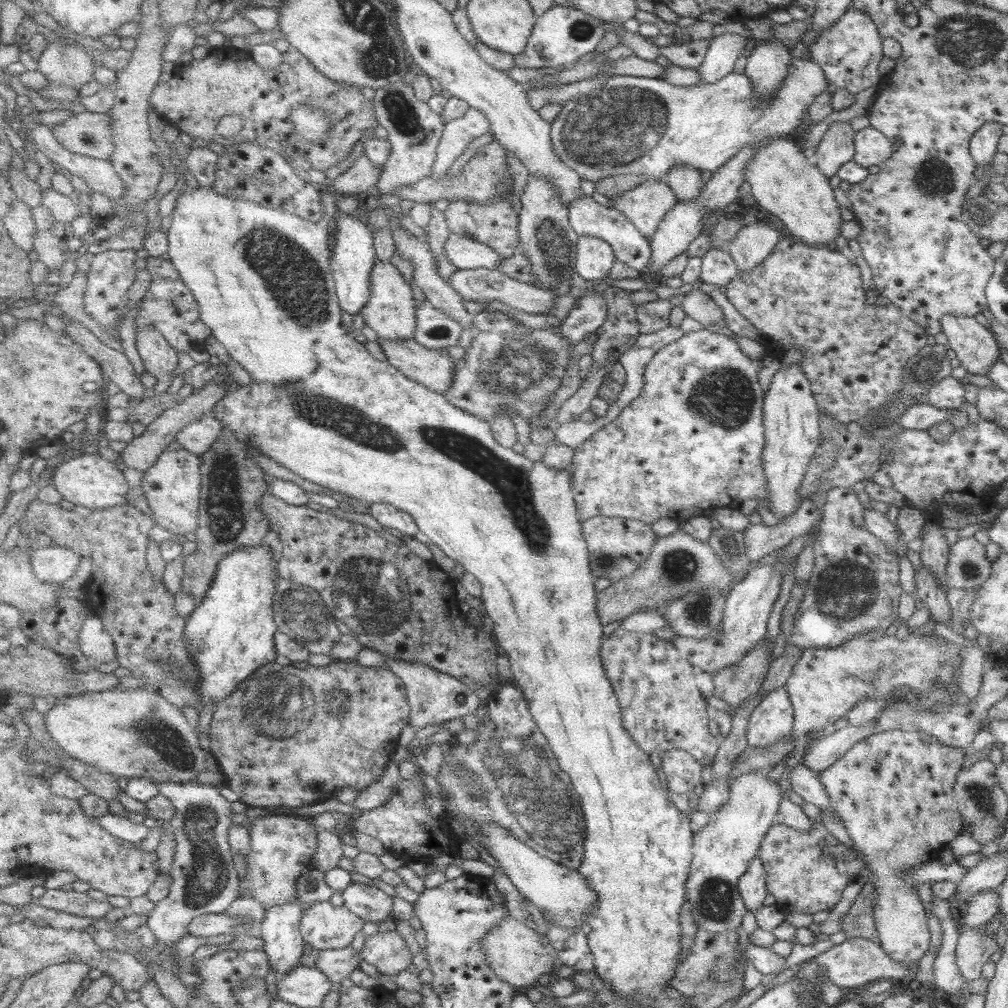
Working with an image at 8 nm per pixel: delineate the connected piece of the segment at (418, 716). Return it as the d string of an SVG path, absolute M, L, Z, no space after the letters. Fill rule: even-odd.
M383 655L383 659L386 666L406 683L410 701L410 724L417 729L474 714L481 701L483 702L483 699L479 699L479 696L475 694L475 688L425 663L398 661L387 655Z

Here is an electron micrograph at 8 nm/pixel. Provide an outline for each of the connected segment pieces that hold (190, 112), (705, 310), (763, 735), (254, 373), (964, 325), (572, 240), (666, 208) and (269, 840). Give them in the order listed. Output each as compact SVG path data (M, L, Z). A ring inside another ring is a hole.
M224 47L224 52L217 52L213 56L206 56L200 60L191 60L187 67L183 68L183 74L175 76L168 81L158 83L150 98L151 110L158 113L176 128L192 137L203 140L214 140L223 147L241 142L260 144L262 147L272 148L279 157L285 157L289 162L293 155L303 155L311 164L313 169L325 172L341 160L345 160L355 144L363 139L375 128L381 126L378 122L376 110L372 102L365 98L359 88L346 82L339 82L327 78L322 74L301 52L291 48L284 53L284 62L277 70L265 70L253 59L249 58L247 52L242 52ZM301 102L310 102L316 106L322 106L330 116L335 119L334 129L323 143L309 142L307 138L299 136L291 122L292 109ZM229 114L241 115L244 121L243 132L235 138L225 138L218 134L217 126L223 116Z
M692 289L685 294L683 310L693 320L700 322L704 328L713 324L725 326L721 309L699 289Z
M785 686L770 690L748 716L745 738L749 747L759 750L784 740L792 732L792 706Z
M201 186L196 189L187 187L184 191L180 191L176 199L176 205L167 221L169 224L167 233L170 242L168 255L175 269L181 274L184 283L196 296L200 304L202 321L213 331L214 338L223 344L233 360L237 361L249 373L252 381L271 383L274 387L282 387L289 383L309 380L319 370L320 362L325 362L327 358L331 358L331 360L339 358L339 338L351 338L352 329L346 329L343 326L343 320L341 320L342 307L338 299L335 272L330 265L333 258L331 256L331 246L329 246L332 221L325 220L316 223L281 209L266 207L247 199L231 198L215 192L211 187Z
M944 314L939 319L941 332L947 338L946 348L950 355L959 360L959 366L964 368L969 374L985 375L988 368L999 358L999 348L994 341L993 335L981 324L977 323L973 317L951 316Z
M533 173L529 174L520 202L521 252L531 261L535 286L556 290L561 286L561 280L569 282L576 268L580 236L570 223L570 207L562 201L558 188L547 177Z
M648 178L641 186L609 198L611 206L634 222L644 237L651 238L666 214L680 201L669 184Z
M285 815L259 816L254 820L250 829L252 836L251 852L247 856L247 876L241 881L239 896L251 893L266 908L286 902L294 902L298 898L297 881L306 871L306 868L314 864L314 856L318 847L318 833L314 826L303 817Z

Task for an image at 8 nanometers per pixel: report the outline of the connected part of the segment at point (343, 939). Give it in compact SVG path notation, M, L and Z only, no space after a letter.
M327 901L312 904L304 910L301 930L303 939L311 945L311 948L321 952L352 946L359 931L363 930L363 924L365 921L357 914L345 910L344 905L335 906Z

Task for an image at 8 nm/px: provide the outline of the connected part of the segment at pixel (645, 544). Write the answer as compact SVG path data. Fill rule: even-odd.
M599 515L584 521L582 528L590 550L592 572L595 576L608 578L613 583L633 575L643 566L658 540L657 534L649 524L628 518Z

